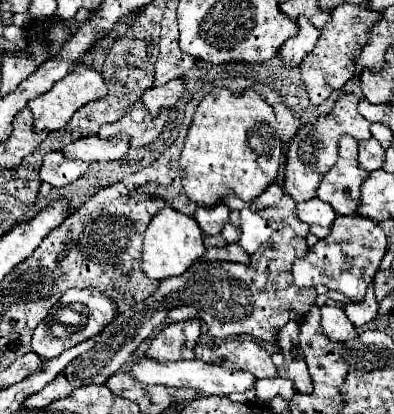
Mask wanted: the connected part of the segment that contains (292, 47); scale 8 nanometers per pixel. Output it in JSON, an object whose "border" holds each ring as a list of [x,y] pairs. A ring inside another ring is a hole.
{"border":[[[305,17],[297,19],[297,27],[299,27],[299,33],[289,41],[285,41],[285,45],[279,49],[279,57],[283,65],[289,65],[289,67],[297,67],[303,61],[303,57],[313,49],[321,33],[319,29],[313,29],[313,25],[305,21]]]}

